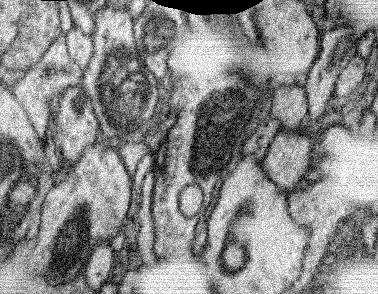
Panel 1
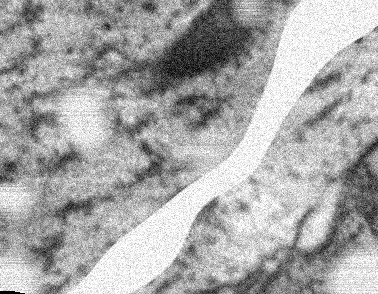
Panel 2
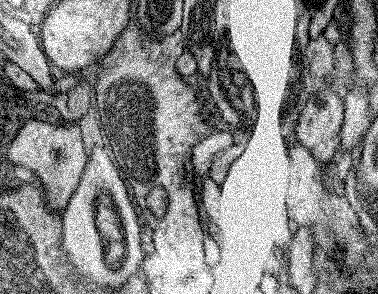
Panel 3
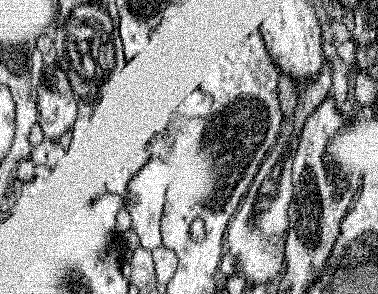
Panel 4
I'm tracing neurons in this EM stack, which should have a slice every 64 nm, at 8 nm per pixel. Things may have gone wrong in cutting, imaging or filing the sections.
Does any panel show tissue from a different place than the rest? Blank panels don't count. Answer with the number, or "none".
2

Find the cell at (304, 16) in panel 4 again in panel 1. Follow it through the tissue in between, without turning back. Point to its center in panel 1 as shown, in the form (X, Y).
(285, 30)

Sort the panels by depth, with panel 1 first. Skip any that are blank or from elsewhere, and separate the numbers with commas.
1, 3, 4

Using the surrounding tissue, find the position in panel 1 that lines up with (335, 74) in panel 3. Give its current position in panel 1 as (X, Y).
(62, 72)

